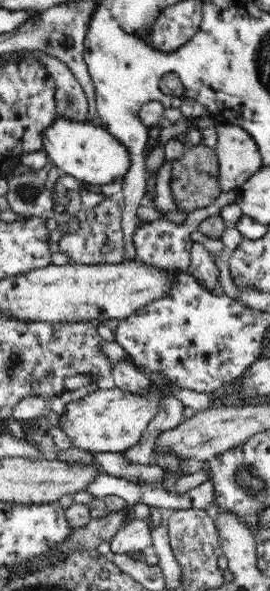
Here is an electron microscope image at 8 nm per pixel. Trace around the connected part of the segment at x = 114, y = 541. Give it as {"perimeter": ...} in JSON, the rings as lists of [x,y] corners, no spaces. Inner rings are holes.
{"perimeter":[[[131,518],[109,540],[113,553],[126,554],[143,551],[152,545],[152,529],[146,522]]]}

